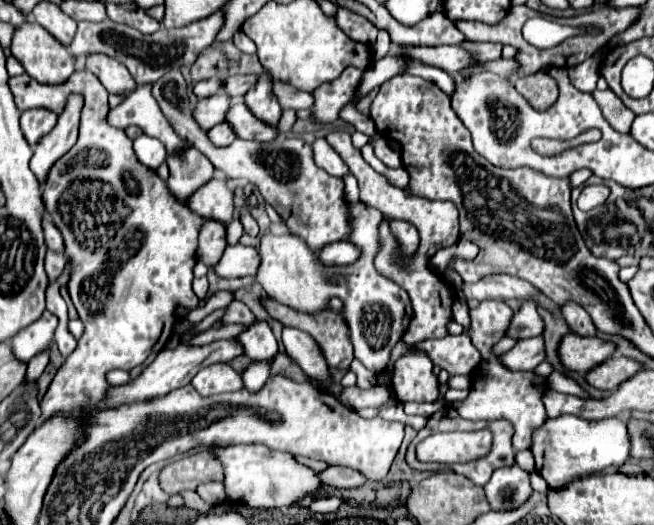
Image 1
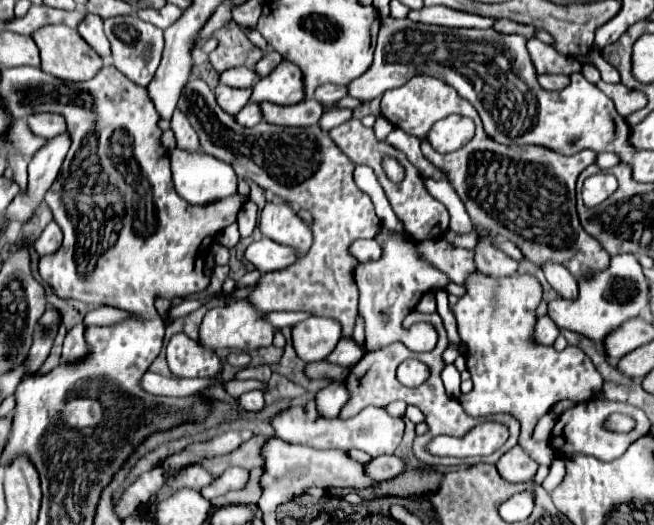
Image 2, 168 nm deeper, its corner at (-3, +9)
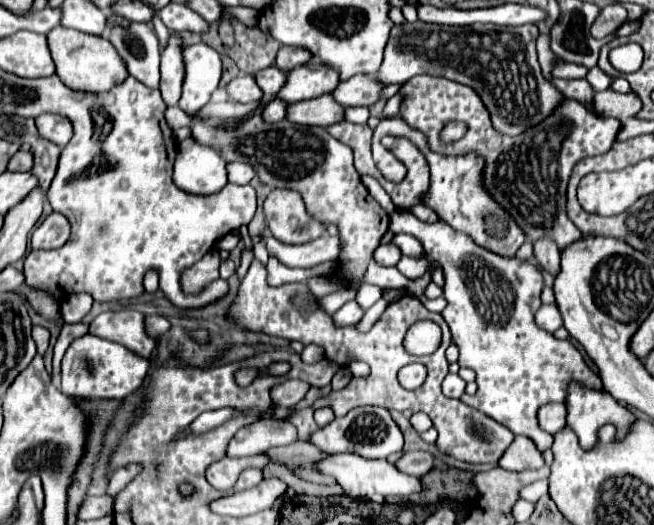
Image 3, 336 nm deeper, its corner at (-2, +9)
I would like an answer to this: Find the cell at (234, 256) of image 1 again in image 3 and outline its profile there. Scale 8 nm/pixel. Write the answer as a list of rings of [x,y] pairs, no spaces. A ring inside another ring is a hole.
[[[266,235],[264,241],[268,243],[268,253],[276,255],[288,267],[310,269],[320,263],[338,259],[342,251],[340,237],[332,237],[332,235],[322,235],[320,239],[306,245],[286,245],[274,239],[272,235]]]

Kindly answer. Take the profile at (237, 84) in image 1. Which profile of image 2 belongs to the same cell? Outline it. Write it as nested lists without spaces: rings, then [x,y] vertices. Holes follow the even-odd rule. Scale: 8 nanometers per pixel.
[[[271,51],[271,53],[267,53],[267,55],[255,65],[255,73],[257,73],[259,77],[265,77],[265,75],[269,75],[269,73],[273,71],[273,67],[275,67],[279,61],[281,61],[281,55],[277,55],[275,51]]]

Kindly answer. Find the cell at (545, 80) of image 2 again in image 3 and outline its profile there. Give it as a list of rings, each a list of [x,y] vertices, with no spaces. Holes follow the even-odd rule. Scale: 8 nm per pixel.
[[[554,79],[552,85],[564,95],[564,97],[570,97],[570,99],[576,99],[578,103],[586,105],[586,103],[592,103],[594,99],[594,89],[590,87],[590,83],[586,79],[576,79],[576,81],[566,81],[566,79]]]

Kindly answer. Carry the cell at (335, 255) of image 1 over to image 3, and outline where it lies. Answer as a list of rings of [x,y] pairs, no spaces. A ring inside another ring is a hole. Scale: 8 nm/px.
[[[380,245],[376,251],[374,251],[374,259],[380,263],[380,265],[396,265],[400,259],[402,259],[402,251],[396,247],[396,245]]]

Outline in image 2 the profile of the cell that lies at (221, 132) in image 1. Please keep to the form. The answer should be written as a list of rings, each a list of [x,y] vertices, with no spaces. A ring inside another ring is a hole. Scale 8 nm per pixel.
[[[247,103],[237,115],[235,115],[235,121],[243,127],[253,127],[261,121],[261,113],[257,111],[257,105],[255,103]]]

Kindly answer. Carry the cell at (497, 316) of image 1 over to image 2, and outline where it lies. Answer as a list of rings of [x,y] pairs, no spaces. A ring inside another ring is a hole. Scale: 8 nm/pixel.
[[[481,273],[473,275],[467,283],[467,293],[459,299],[459,303],[453,307],[457,327],[459,327],[459,337],[467,343],[467,369],[473,379],[473,389],[469,395],[461,395],[459,403],[463,409],[473,415],[491,415],[491,413],[511,413],[519,419],[521,423],[521,435],[519,435],[519,445],[523,451],[537,461],[539,465],[551,465],[553,463],[553,449],[545,443],[537,443],[531,439],[533,429],[537,421],[551,411],[551,407],[561,401],[561,399],[591,399],[593,391],[601,389],[603,379],[593,367],[591,359],[577,347],[567,347],[565,351],[555,351],[553,347],[541,347],[531,343],[531,333],[535,327],[535,309],[541,301],[541,285],[535,277],[531,275],[513,275],[505,279],[489,279]]]

